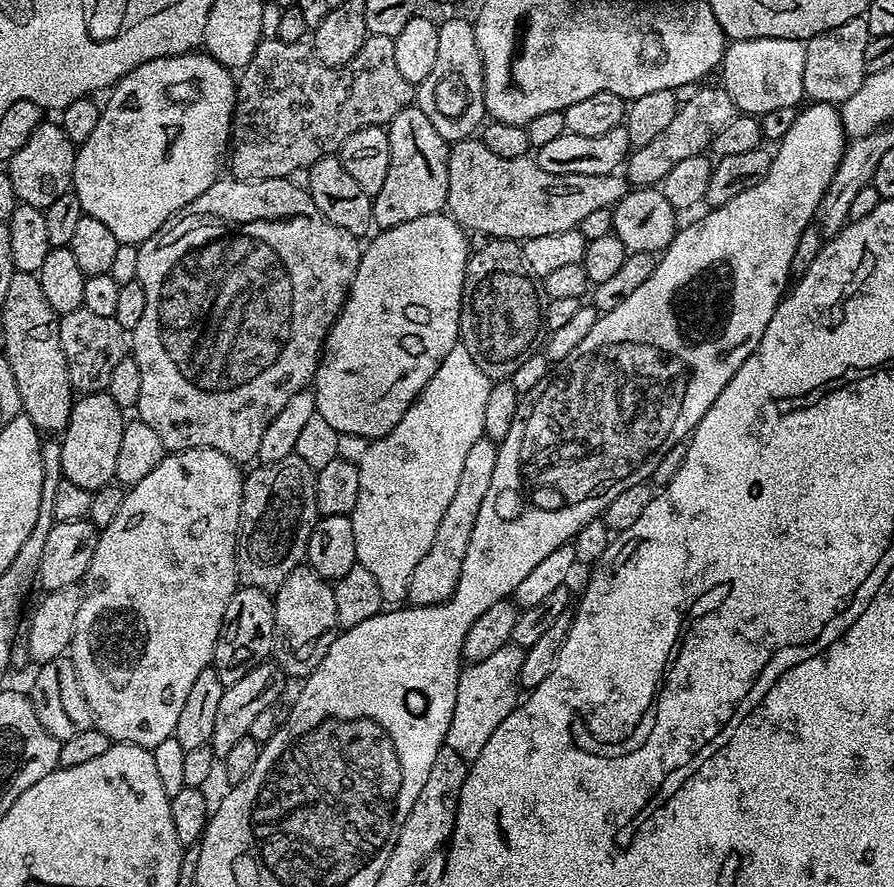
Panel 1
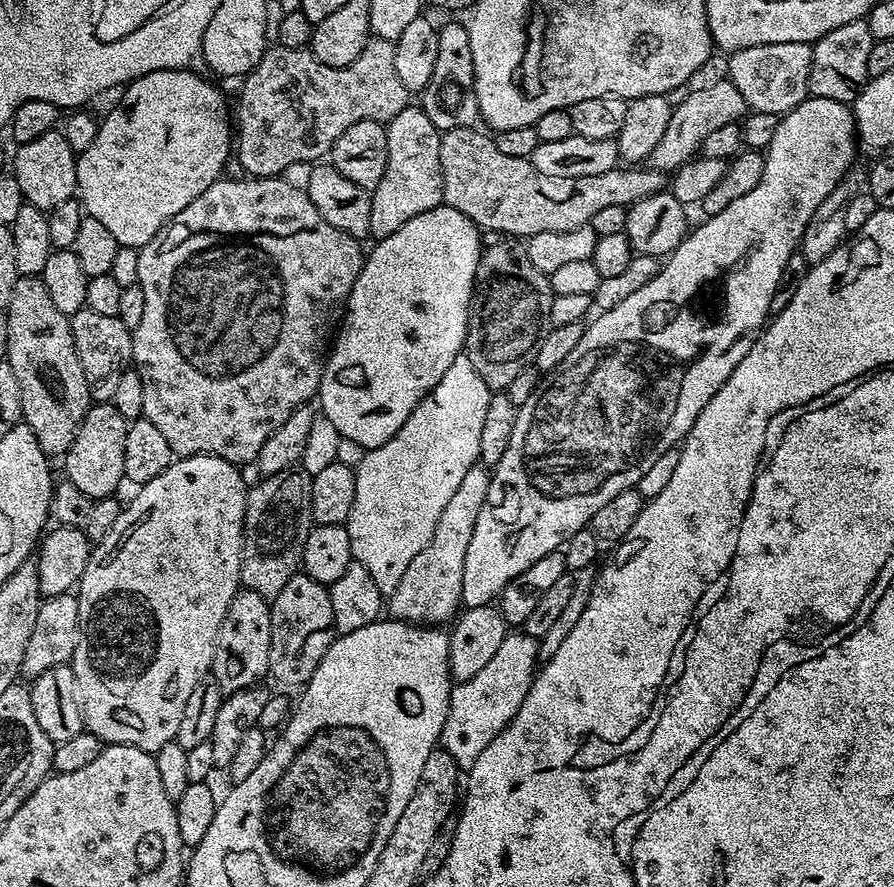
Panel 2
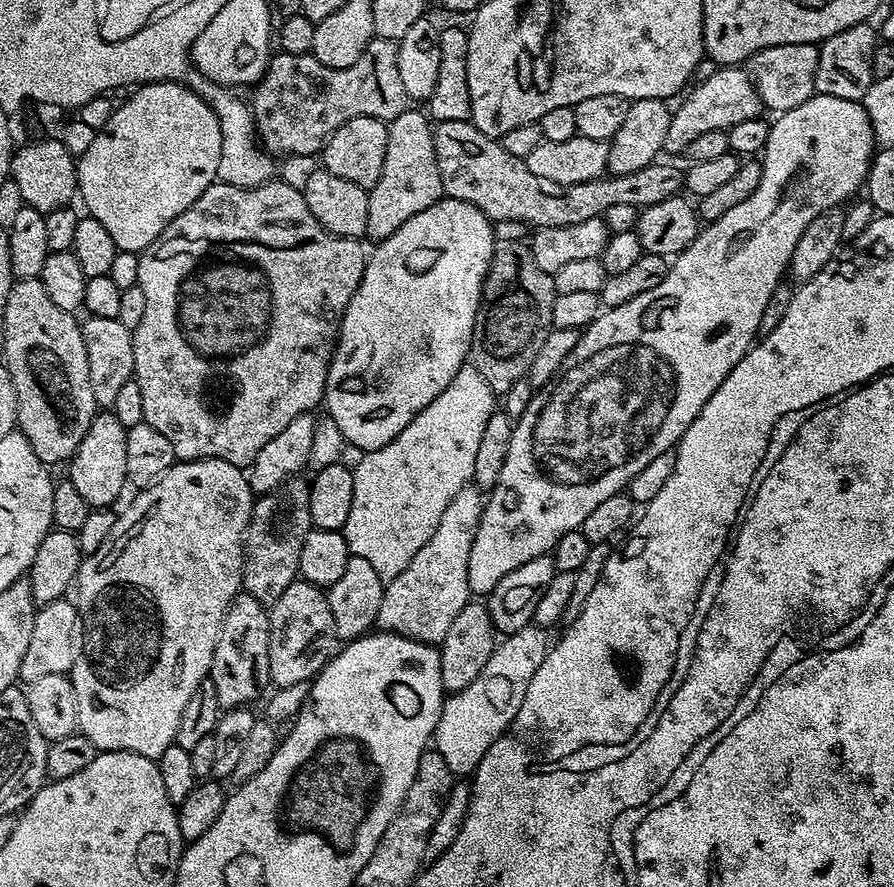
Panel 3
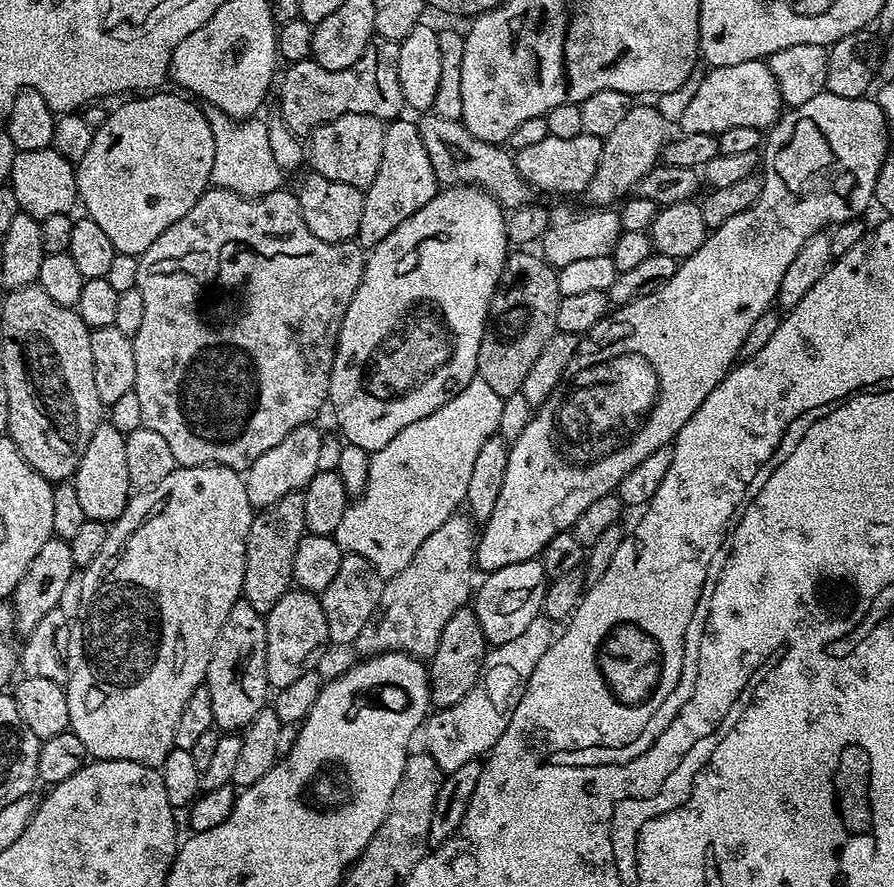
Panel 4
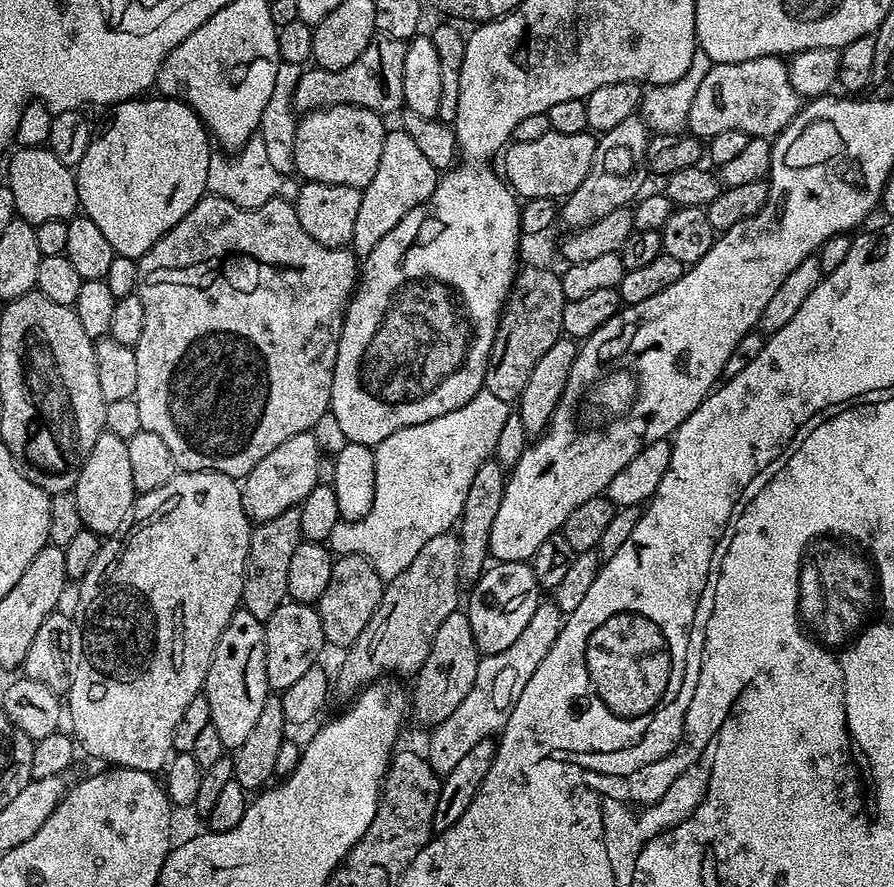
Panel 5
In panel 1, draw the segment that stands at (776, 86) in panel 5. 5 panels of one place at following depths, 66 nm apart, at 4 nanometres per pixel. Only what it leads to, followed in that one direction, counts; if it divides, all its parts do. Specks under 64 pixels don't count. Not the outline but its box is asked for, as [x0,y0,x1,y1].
[626,86,738,186]

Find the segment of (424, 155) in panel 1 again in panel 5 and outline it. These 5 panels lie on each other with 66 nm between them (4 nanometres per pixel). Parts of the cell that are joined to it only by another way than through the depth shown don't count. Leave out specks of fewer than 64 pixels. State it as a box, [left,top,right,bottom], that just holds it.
[350,130,438,258]

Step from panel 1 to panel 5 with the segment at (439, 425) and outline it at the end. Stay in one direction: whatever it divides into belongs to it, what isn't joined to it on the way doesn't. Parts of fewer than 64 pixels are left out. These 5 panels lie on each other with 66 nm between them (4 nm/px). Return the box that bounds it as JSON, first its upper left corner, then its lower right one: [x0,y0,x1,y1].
[326,390,509,582]

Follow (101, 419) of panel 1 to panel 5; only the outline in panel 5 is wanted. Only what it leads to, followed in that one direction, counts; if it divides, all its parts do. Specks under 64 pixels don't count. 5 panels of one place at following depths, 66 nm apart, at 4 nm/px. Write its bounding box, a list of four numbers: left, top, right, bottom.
[72,430,136,536]

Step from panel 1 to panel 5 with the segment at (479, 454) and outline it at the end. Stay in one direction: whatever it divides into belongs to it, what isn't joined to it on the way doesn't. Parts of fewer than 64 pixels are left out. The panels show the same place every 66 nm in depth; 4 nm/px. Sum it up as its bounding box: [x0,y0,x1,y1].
[334,532,461,698]

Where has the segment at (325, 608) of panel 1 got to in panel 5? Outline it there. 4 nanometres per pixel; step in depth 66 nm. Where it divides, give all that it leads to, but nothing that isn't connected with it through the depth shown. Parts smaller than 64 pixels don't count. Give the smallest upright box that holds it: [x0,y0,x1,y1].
[264,598,326,694]

